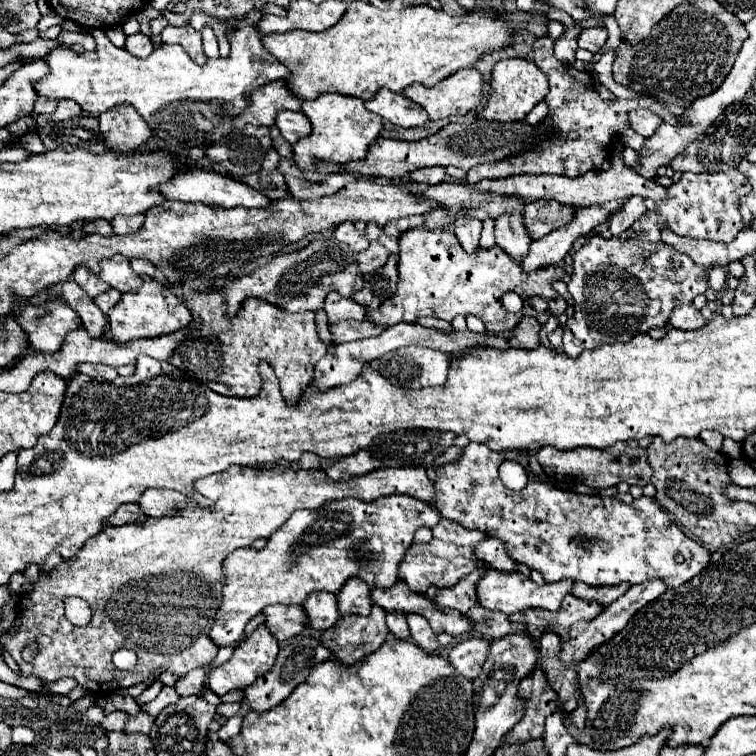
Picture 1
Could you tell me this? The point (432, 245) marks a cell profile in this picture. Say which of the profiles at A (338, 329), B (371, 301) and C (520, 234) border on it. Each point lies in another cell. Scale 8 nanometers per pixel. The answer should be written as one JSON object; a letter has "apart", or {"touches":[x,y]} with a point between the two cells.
{"A":{"touches":[374,323]},"B":{"touches":[395,286]},"C":{"touches":[507,254]}}

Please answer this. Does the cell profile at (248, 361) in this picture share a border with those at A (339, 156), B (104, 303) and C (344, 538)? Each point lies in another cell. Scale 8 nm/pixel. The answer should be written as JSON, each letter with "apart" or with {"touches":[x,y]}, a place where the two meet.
{"A":"apart","B":"apart","C":"apart"}

